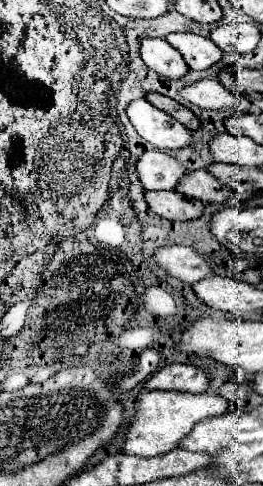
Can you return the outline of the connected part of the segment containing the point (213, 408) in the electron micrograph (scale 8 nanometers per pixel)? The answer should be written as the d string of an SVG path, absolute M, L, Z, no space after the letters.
M141 391L137 397L137 413L125 435L123 453L139 457L165 455L179 447L179 443L191 433L197 421L217 417L229 411L229 401L217 393L181 393L181 391Z

